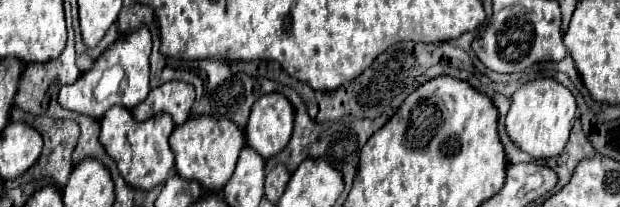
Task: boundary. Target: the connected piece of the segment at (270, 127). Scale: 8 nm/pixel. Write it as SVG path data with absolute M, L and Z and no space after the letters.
M283 94L261 96L251 110L249 122L245 126L247 144L261 154L261 158L271 158L281 152L293 130L293 106Z

